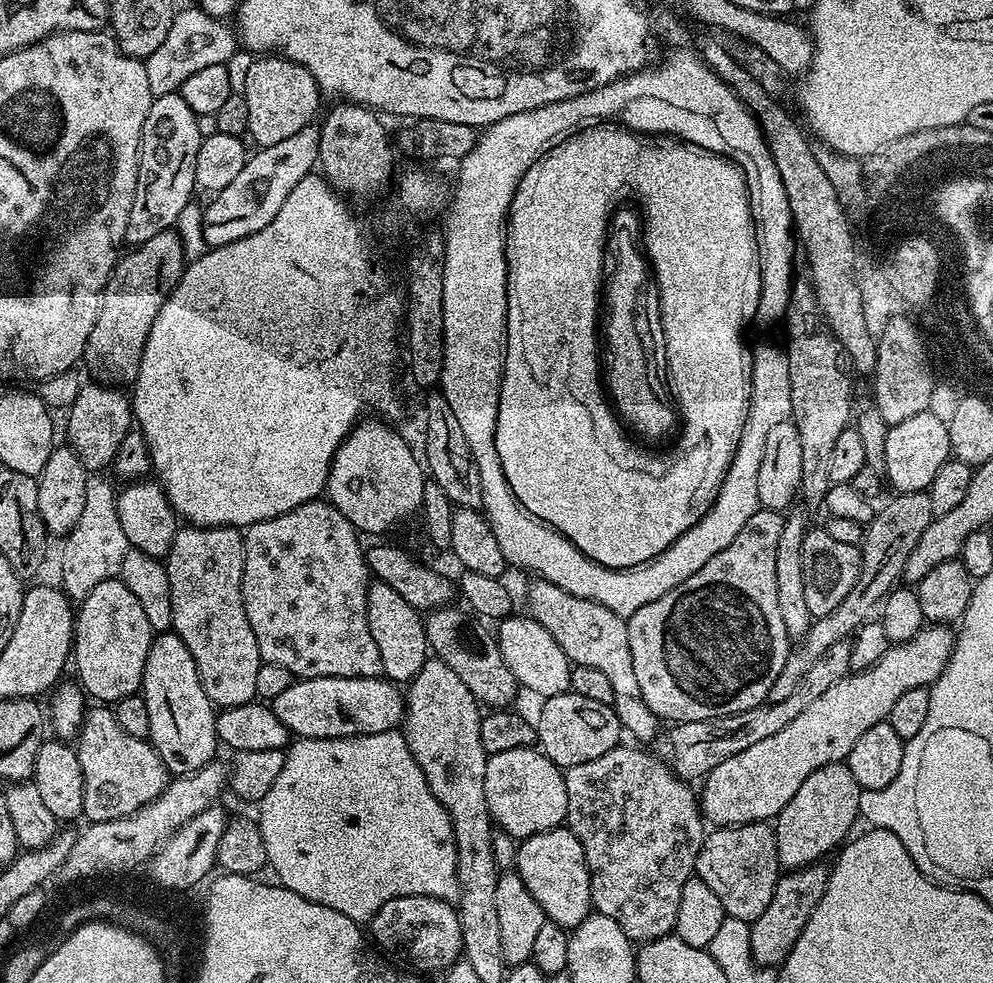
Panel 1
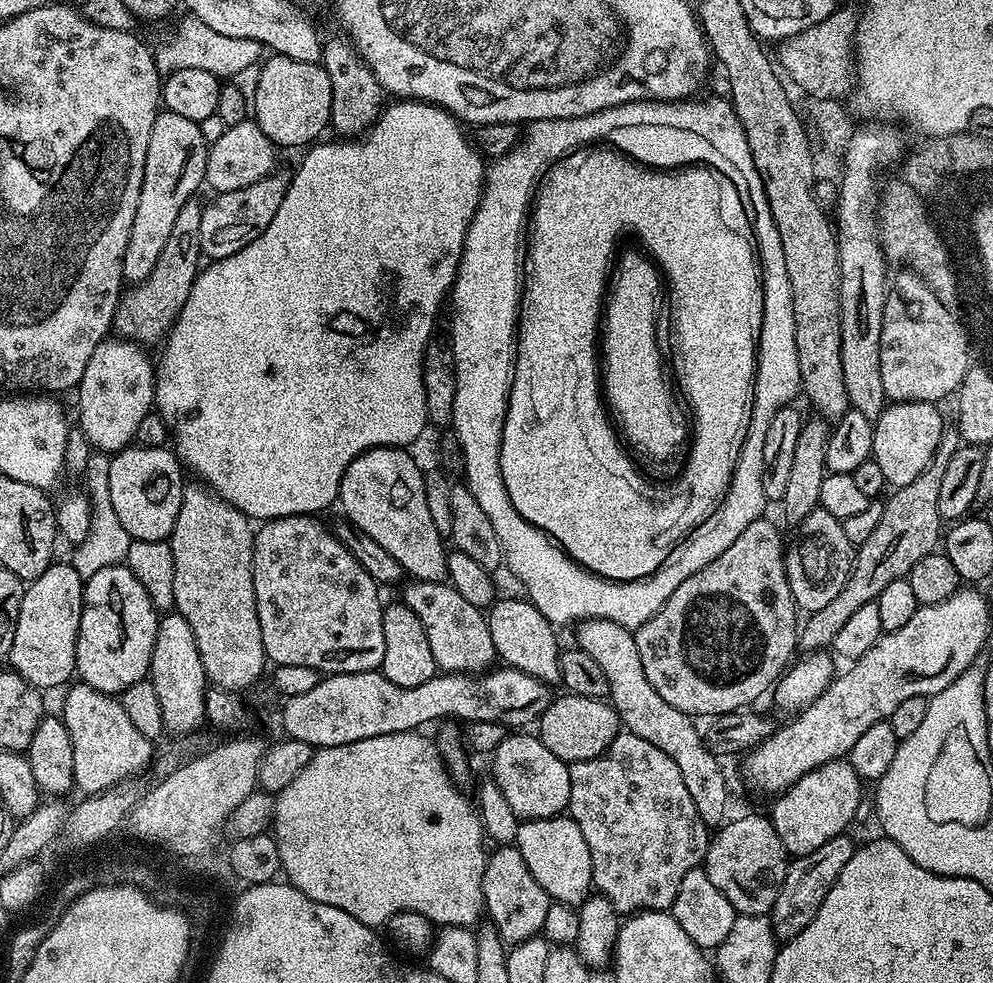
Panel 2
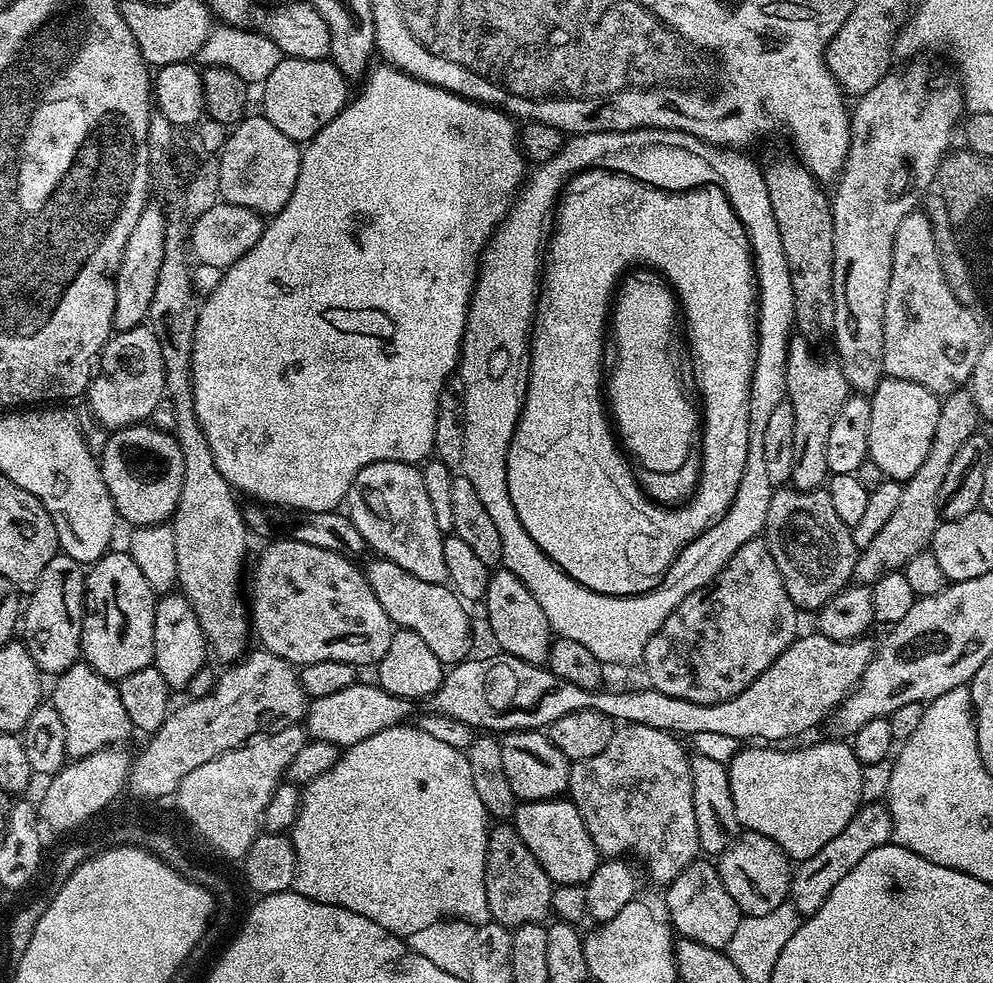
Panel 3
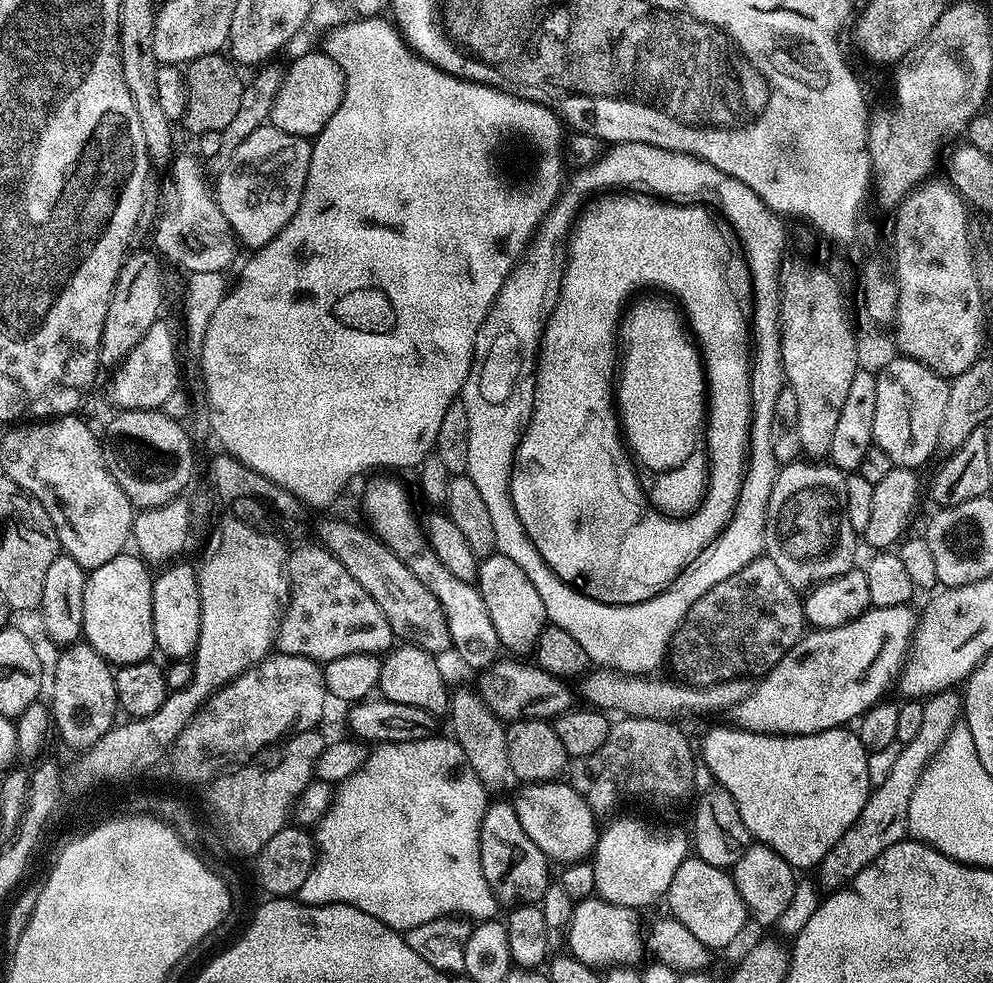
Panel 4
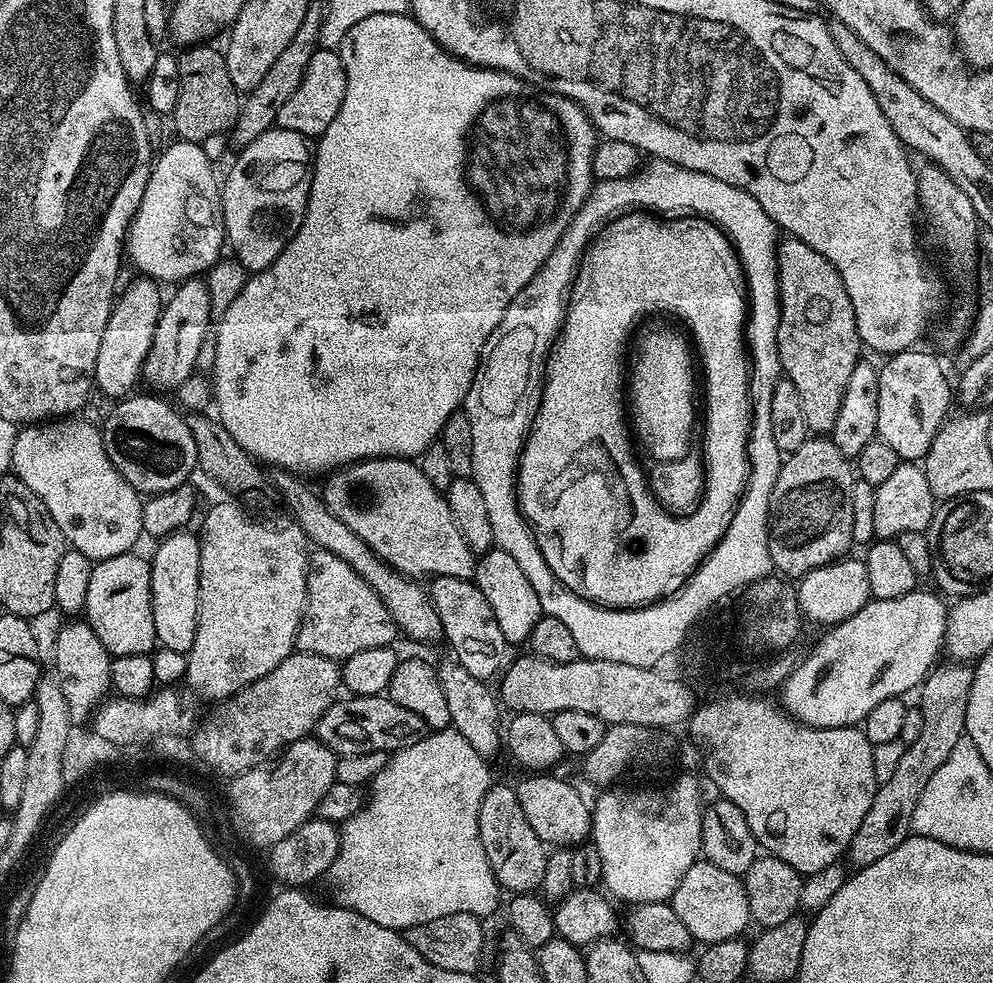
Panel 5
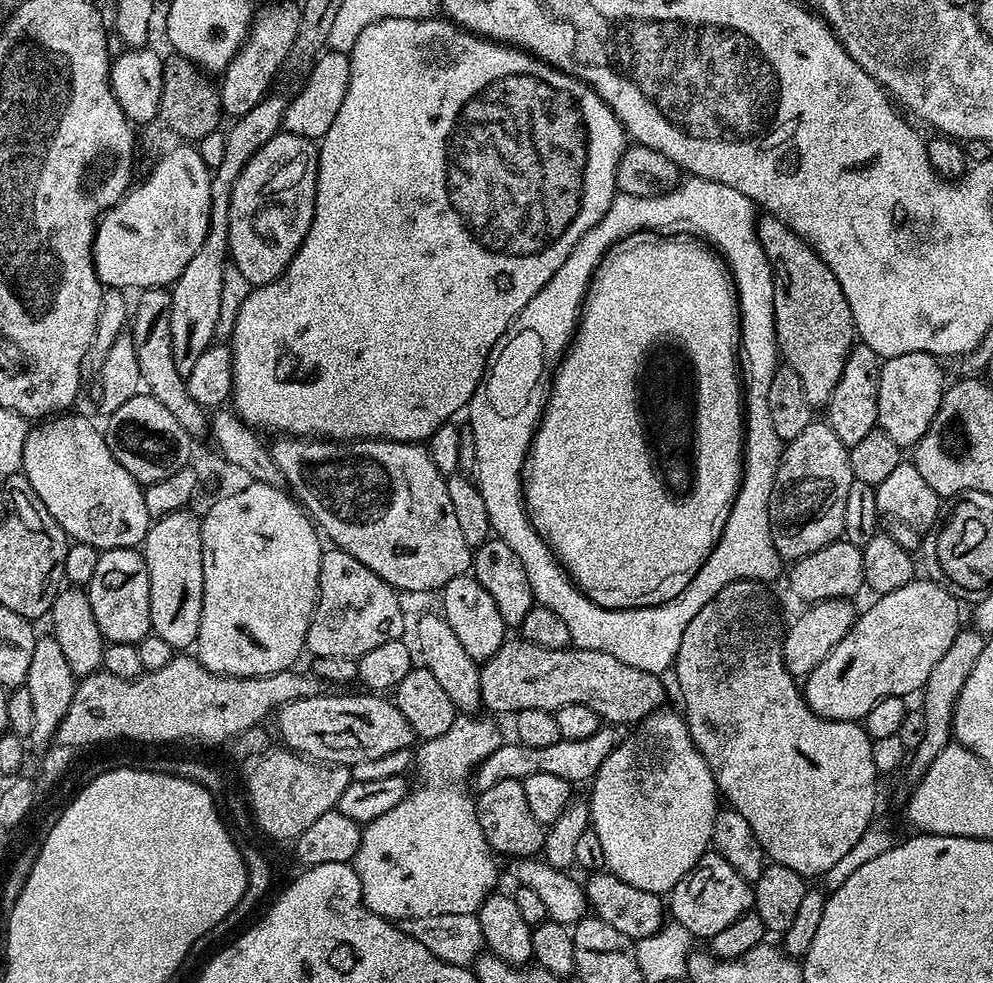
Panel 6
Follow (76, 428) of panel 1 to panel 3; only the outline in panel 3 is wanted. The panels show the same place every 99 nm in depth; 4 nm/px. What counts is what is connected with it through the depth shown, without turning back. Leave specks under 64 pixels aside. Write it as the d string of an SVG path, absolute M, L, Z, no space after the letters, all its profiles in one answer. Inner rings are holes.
M147 326L131 328L125 332L116 332L104 346L98 361L98 371L88 385L86 403L95 416L95 423L108 430L129 428L131 424L139 424L151 417L154 406L165 399L166 370L162 366L162 346L158 338Z

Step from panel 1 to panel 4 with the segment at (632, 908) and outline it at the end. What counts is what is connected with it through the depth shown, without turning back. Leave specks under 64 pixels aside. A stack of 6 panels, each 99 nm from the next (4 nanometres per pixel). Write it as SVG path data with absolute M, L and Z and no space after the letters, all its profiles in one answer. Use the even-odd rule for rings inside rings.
M629 716L627 718L620 718L620 720L611 725L608 730L608 737L606 742L602 742L602 746L598 746L598 750L594 750L594 754L586 754L585 756L575 757L569 763L566 769L567 779L570 781L572 788L578 790L578 794L582 794L582 798L592 807L593 812L597 814L603 814L608 812L611 808L619 806L623 800L649 800L652 804L672 804L675 800L684 800L692 792L692 787L696 784L696 764L698 768L698 760L692 757L692 744L688 741L688 736L679 728L678 723L672 720L655 720L652 717L636 717Z

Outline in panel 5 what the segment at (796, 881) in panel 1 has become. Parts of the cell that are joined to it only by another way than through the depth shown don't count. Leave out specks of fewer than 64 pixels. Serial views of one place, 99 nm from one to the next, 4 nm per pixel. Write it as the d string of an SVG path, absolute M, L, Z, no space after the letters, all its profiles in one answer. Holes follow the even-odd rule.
M947 662L933 667L924 677L924 683L918 689L920 701L918 707L922 714L922 730L914 743L903 749L904 753L896 760L892 773L883 777L877 787L876 797L866 810L866 818L862 818L862 826L858 826L858 834L854 834L850 857L853 869L870 866L870 862L878 862L878 858L890 854L894 846L898 846L910 834L914 806L918 806L918 798L922 798L922 790L926 790L926 782L950 758L950 750L965 739L964 723L966 722L966 706L970 686L974 686L975 667L968 662Z

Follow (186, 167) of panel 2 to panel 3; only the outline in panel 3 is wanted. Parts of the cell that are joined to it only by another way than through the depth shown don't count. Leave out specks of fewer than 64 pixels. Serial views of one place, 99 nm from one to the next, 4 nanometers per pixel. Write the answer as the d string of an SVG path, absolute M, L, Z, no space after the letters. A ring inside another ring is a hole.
M149 202L144 205L142 214L134 230L130 230L130 238L122 250L122 262L116 271L116 305L112 315L112 327L116 332L141 327L148 318L150 302L154 298L154 286L158 286L158 270L162 270L164 261L168 225L165 209L157 204Z

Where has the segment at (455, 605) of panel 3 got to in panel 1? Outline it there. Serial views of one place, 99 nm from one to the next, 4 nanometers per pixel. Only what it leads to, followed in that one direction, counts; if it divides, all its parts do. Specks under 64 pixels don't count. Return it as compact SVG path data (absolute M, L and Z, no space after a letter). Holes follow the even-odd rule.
M441 606L427 613L424 620L424 633L428 635L428 647L434 653L435 659L446 662L462 682L466 682L466 690L474 694L474 698L481 705L492 710L504 710L518 693L518 685L514 674L510 674L510 666L500 653L499 643L483 644L472 637L464 616L453 606Z

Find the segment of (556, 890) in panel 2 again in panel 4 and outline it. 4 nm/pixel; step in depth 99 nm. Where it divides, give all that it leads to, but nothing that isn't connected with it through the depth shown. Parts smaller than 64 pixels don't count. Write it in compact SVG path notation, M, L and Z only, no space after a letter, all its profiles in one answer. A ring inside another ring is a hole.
M560 783L524 784L510 802L514 806L514 814L518 814L518 822L522 822L522 830L530 834L534 846L538 846L538 850L542 850L549 861L556 863L557 860L560 866L579 864L587 861L595 849L598 816L582 798L582 794L572 788L571 783Z

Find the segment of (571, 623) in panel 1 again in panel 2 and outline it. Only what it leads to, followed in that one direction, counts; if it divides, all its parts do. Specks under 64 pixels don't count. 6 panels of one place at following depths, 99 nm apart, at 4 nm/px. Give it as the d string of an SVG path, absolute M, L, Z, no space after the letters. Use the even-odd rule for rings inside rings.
M581 620L575 625L575 643L606 674L610 703L620 716L620 723L625 729L638 738L646 738L646 742L654 742L662 754L670 754L674 758L678 771L682 773L682 782L686 782L686 790L690 790L690 798L694 798L694 806L709 826L720 826L725 823L728 812L728 784L724 781L724 772L720 769L717 753L709 750L700 738L696 729L697 721L684 712L674 710L670 702L666 702L650 686L646 678L646 670L642 670L642 654L638 654L638 642L629 629L618 626L609 620Z

